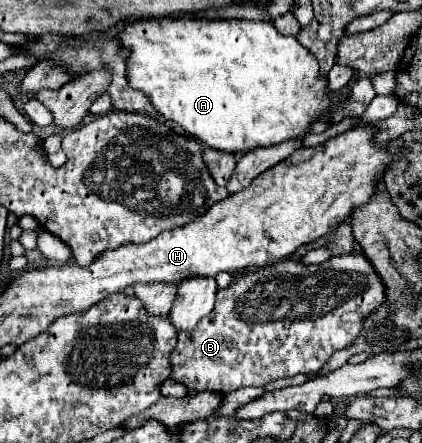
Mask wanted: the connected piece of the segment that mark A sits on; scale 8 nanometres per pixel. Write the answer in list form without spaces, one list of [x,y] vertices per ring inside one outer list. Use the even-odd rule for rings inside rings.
[[[146,18],[144,22],[132,22],[132,20],[126,20],[124,22],[124,28],[122,32],[118,34],[120,36],[120,44],[130,50],[130,56],[126,58],[126,78],[128,78],[128,84],[134,88],[134,90],[140,90],[144,92],[152,106],[166,118],[166,120],[172,120],[176,124],[180,124],[188,134],[200,138],[206,146],[210,148],[216,148],[216,150],[222,150],[222,152],[248,152],[252,148],[258,148],[258,146],[272,146],[272,144],[280,144],[284,140],[290,140],[290,138],[300,138],[304,134],[308,134],[308,128],[310,128],[310,122],[318,120],[324,112],[326,112],[326,106],[330,106],[330,94],[328,94],[328,88],[326,88],[326,78],[320,76],[320,70],[318,70],[318,60],[294,38],[294,36],[284,36],[280,34],[274,24],[270,22],[256,22],[256,20],[206,20],[206,18]]]

